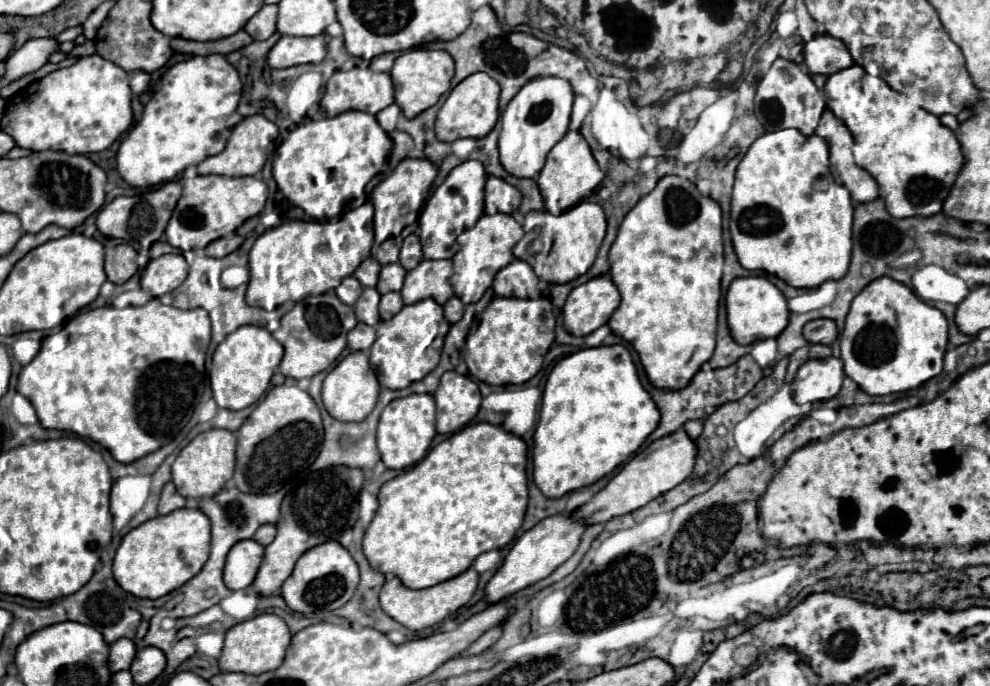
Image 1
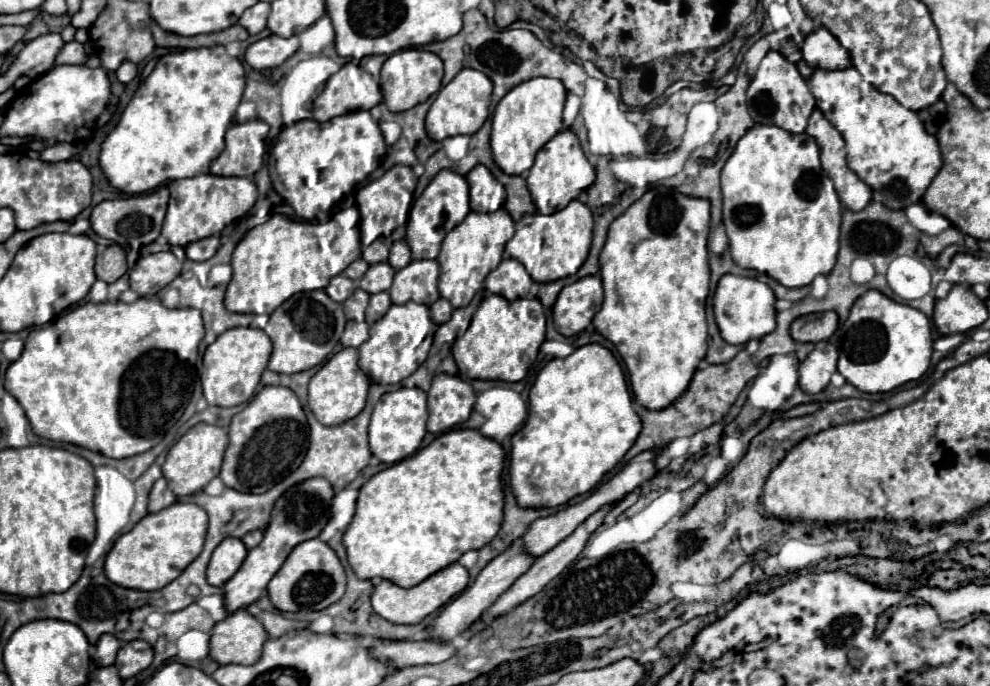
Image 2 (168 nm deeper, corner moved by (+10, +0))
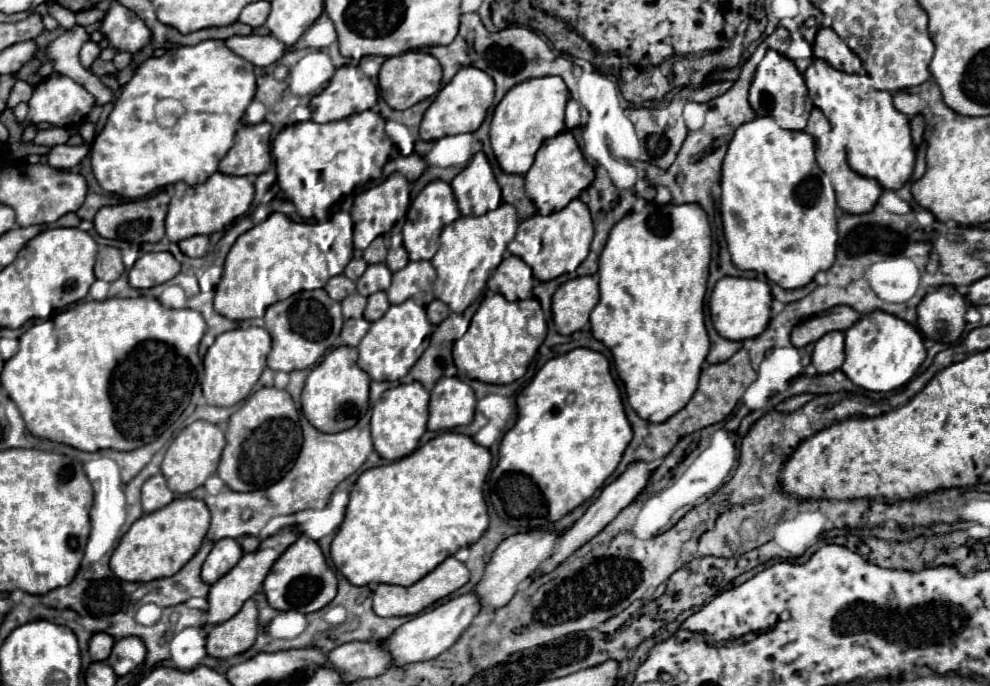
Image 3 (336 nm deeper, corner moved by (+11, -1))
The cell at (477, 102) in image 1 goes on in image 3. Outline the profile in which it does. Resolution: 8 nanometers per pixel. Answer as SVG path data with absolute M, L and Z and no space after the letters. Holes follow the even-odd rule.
M476 67L460 69L452 77L452 81L436 95L432 105L426 109L422 125L420 125L420 139L438 141L440 137L446 137L446 135L474 133L482 125L492 101L494 101L494 81L492 81L492 77L488 77L488 73L484 73Z

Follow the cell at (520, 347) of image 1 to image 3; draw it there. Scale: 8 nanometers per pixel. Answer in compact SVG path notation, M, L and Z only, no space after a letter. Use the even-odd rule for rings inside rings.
M488 295L474 313L468 333L454 343L454 363L460 375L484 383L512 383L520 379L546 337L546 321L538 299L506 301L504 295Z

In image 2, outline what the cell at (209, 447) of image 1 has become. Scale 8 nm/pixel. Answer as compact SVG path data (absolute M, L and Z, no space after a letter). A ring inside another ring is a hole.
M203 422L189 428L189 432L183 434L177 440L177 444L171 446L171 450L167 452L167 460L161 466L169 490L175 496L187 496L187 494L195 494L195 492L203 490L215 476L219 476L227 442L229 442L227 428L211 426L211 424L203 424Z

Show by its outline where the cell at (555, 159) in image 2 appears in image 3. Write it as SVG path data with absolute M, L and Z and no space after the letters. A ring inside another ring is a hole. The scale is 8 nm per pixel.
M562 131L556 137L544 141L544 145L536 153L534 165L524 175L524 179L526 179L526 193L530 201L536 205L538 213L550 215L554 211L564 209L572 199L576 199L594 181L594 167L584 159L572 133Z

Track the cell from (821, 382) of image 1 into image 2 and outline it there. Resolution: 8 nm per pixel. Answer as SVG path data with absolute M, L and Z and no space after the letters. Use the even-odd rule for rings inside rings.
M817 344L817 348L799 366L799 386L807 394L821 392L829 384L833 372L837 372L837 358L839 352L835 344Z

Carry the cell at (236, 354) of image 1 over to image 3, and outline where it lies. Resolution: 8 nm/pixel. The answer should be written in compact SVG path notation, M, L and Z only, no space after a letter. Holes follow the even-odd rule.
M262 327L234 329L218 335L214 345L204 355L206 375L202 381L202 391L206 403L218 407L232 407L244 401L252 393L252 387L256 385L266 367L266 355L270 353L270 347L270 335Z

